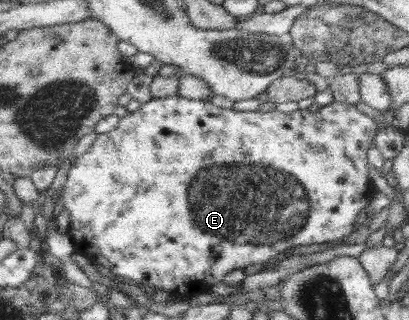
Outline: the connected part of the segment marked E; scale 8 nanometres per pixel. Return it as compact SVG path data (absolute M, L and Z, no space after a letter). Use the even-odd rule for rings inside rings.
M181 95L153 97L141 104L139 110L123 116L119 127L110 133L99 134L90 149L76 157L63 186L62 202L70 213L67 233L72 237L77 252L97 261L115 275L132 279L137 285L149 284L155 290L175 294L177 297L195 297L207 293L211 286L221 283L231 271L243 270L257 263L267 263L269 259L285 253L285 249L293 249L295 245L339 242L347 237L355 229L359 213L363 211L363 207L367 207L375 192L369 178L367 149L375 147L377 133L374 119L361 113L355 105L337 100L314 112L306 108L288 114L276 109L267 112L258 109L235 111L217 107L209 99L196 100Z

